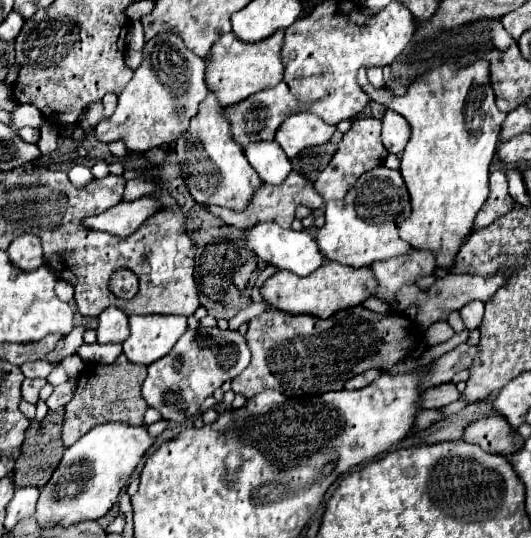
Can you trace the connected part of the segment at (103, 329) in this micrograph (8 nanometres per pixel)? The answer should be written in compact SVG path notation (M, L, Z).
M111 306L99 314L99 326L97 326L99 344L125 342L127 336L129 336L129 322L127 322L127 314L123 310Z

